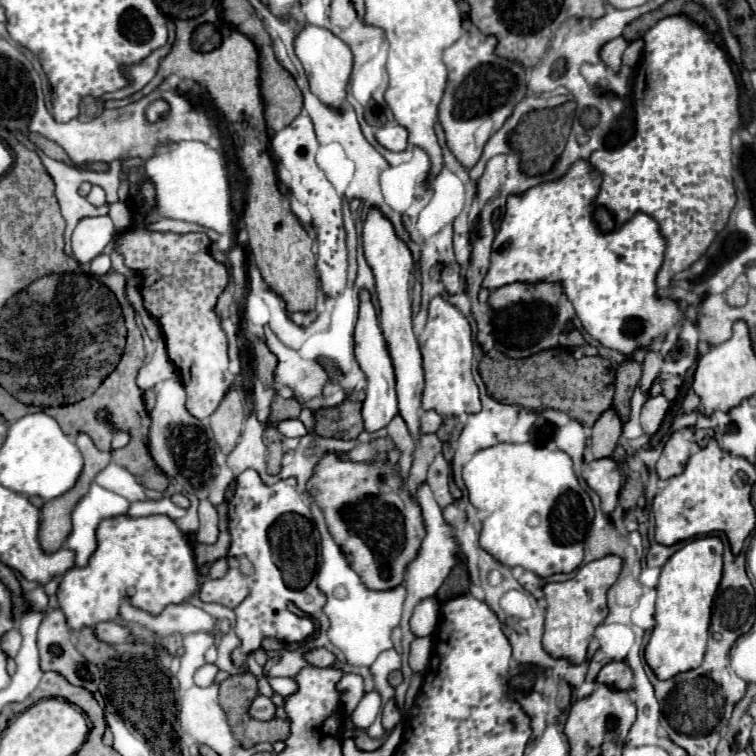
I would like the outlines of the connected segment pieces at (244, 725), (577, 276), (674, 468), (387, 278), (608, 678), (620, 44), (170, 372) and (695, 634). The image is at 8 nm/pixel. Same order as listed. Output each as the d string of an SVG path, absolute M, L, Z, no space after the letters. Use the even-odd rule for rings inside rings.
M236 674L220 684L220 704L228 714L234 736L242 746L254 746L258 742L276 742L288 736L288 722L270 720L258 722L248 716L248 706L256 696L254 674ZM284 724L284 726L282 726Z
M576 162L558 182L540 184L522 196L510 196L506 216L492 244L490 270L482 286L496 290L512 282L562 282L562 288L574 304L582 326L592 334L592 338L600 340L606 348L620 350L630 356L636 348L648 346L656 336L664 336L670 328L674 328L682 320L684 312L670 298L656 298L654 280L666 248L656 220L646 214L636 214L620 230L610 234L600 232L592 220L598 186L600 176L590 168L590 164Z
M678 430L670 436L670 440L664 444L664 450L656 462L656 472L662 480L668 480L684 472L686 462L690 458L690 446L692 446L692 440L684 430Z
M370 210L364 230L364 254L366 262L374 272L376 280L376 294L380 300L380 328L384 334L384 340L388 344L388 352L392 356L394 372L396 372L396 394L398 394L398 412L404 418L408 432L414 438L420 438L420 424L418 424L418 410L420 410L420 398L424 390L424 374L422 374L422 356L416 342L416 336L412 332L412 302L410 302L410 284L412 284L412 268L414 260L408 250L408 246L396 238L392 224L378 212Z
M608 662L598 674L598 682L606 684L612 690L630 690L632 670L626 662Z
M622 38L604 44L602 50L600 50L600 58L602 58L602 62L604 62L606 66L610 66L610 58L620 58L622 52L624 52L624 48L626 48L626 44L628 44L628 42L622 40Z
M158 340L158 346L156 346L156 352L152 356L152 362L144 364L140 370L138 370L138 376L136 376L136 384L140 390L148 390L152 386L156 386L156 382L162 382L166 378L173 378L177 376L177 371L172 362L168 360L166 356L166 348L164 348L164 340Z
M702 536L694 538L678 552L674 552L662 568L656 586L656 626L644 650L648 666L660 680L668 680L702 664L711 621L712 600L722 578L722 554L724 544L718 536Z

